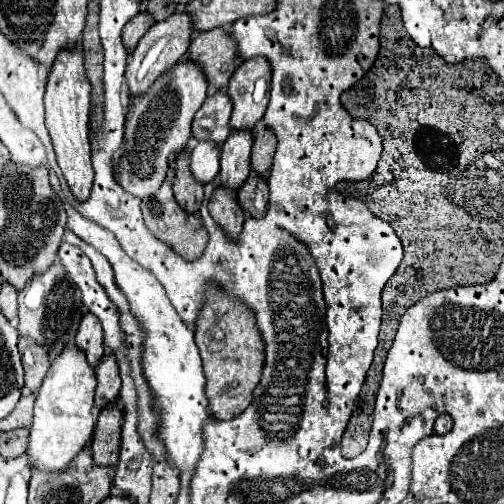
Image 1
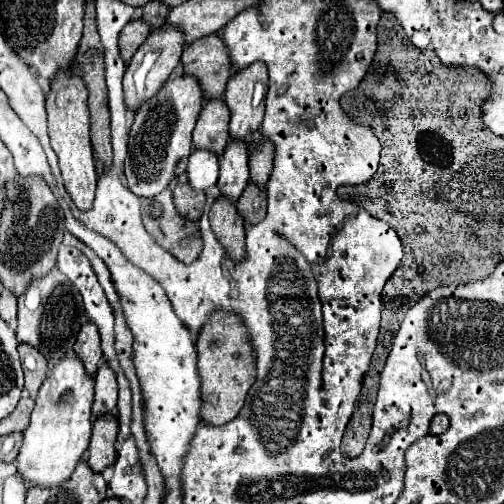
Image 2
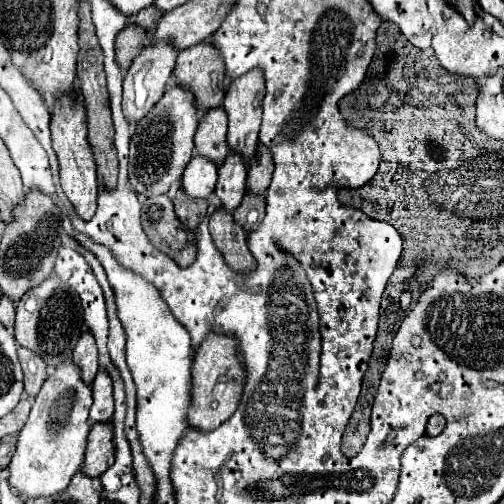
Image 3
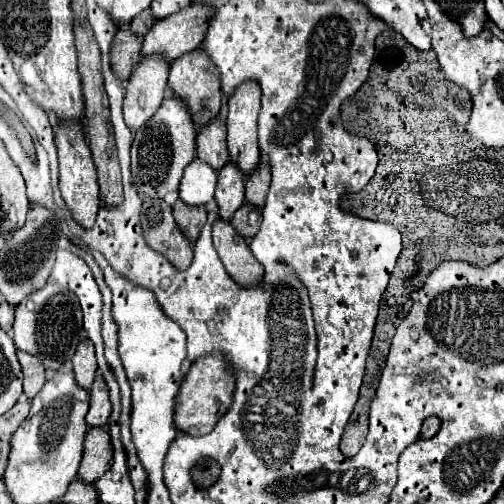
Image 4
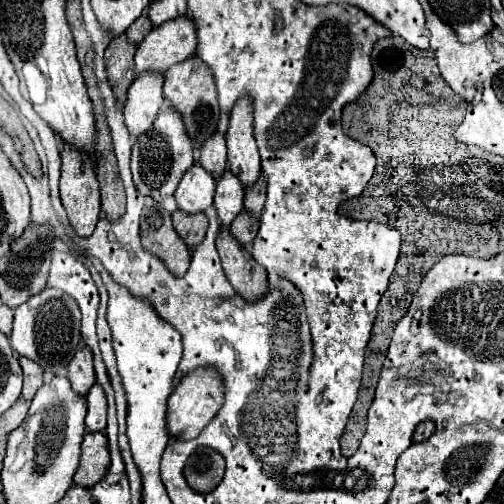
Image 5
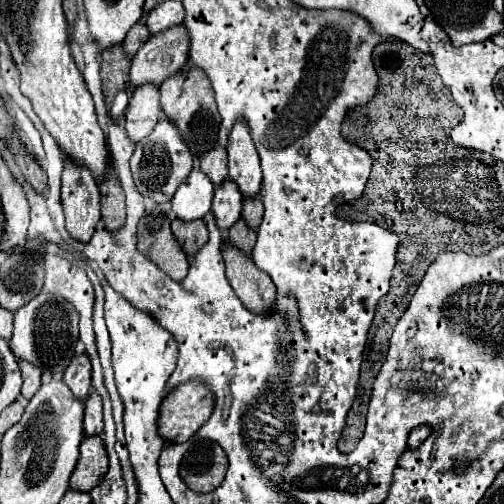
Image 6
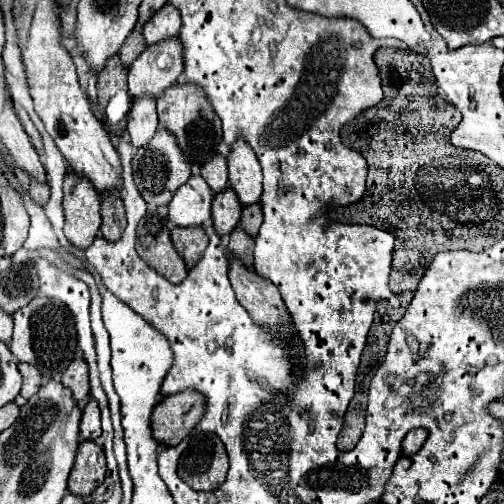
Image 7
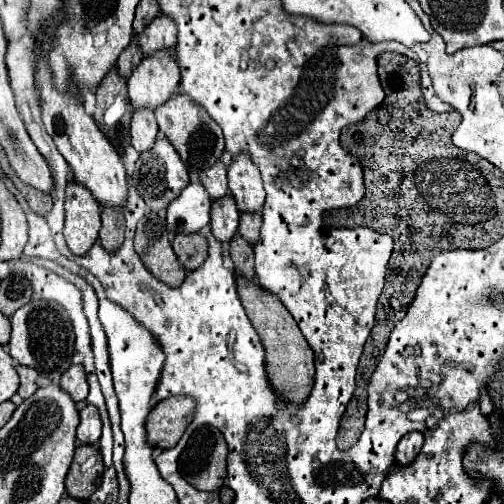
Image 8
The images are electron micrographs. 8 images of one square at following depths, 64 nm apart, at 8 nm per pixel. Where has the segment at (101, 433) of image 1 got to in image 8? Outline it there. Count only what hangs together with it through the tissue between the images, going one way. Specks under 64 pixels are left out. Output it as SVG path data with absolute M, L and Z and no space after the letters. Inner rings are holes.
M92 444L78 446L70 472L66 476L68 496L82 502L88 500L88 496L92 496L92 492L96 492L96 488L100 486L102 472L104 472L104 464L100 450Z

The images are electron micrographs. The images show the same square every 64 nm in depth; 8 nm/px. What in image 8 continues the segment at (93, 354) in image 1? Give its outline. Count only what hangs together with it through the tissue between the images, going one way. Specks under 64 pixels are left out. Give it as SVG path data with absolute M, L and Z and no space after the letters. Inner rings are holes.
M80 364L70 366L70 368L68 368L68 372L64 372L64 374L62 374L60 386L64 388L64 392L68 392L68 394L70 394L70 398L72 398L74 402L86 400L86 396L88 396L88 382L86 382L84 368L82 368Z

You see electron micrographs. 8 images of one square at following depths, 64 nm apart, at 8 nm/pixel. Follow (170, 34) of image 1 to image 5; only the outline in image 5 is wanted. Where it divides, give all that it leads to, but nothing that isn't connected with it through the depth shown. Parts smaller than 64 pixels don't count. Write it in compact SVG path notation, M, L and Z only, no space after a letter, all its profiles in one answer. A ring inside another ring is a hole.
M144 72L128 88L124 118L126 118L126 128L132 136L138 138L144 132L148 132L148 128L152 128L164 104L162 82L164 82L162 74Z

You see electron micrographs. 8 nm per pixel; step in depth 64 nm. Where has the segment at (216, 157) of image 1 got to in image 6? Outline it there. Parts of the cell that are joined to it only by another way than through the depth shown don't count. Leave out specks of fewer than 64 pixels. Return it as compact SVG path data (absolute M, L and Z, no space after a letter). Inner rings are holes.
M192 170L172 196L172 212L178 220L202 220L210 212L214 184L200 170Z

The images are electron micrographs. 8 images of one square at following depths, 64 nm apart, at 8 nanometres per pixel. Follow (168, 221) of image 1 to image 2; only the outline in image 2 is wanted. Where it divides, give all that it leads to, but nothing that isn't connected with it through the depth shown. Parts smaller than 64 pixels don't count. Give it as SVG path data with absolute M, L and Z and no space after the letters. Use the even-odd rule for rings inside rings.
M164 190L152 198L142 198L142 222L156 244L164 246L164 250L180 262L190 264L202 252L198 224L176 212L170 190Z

